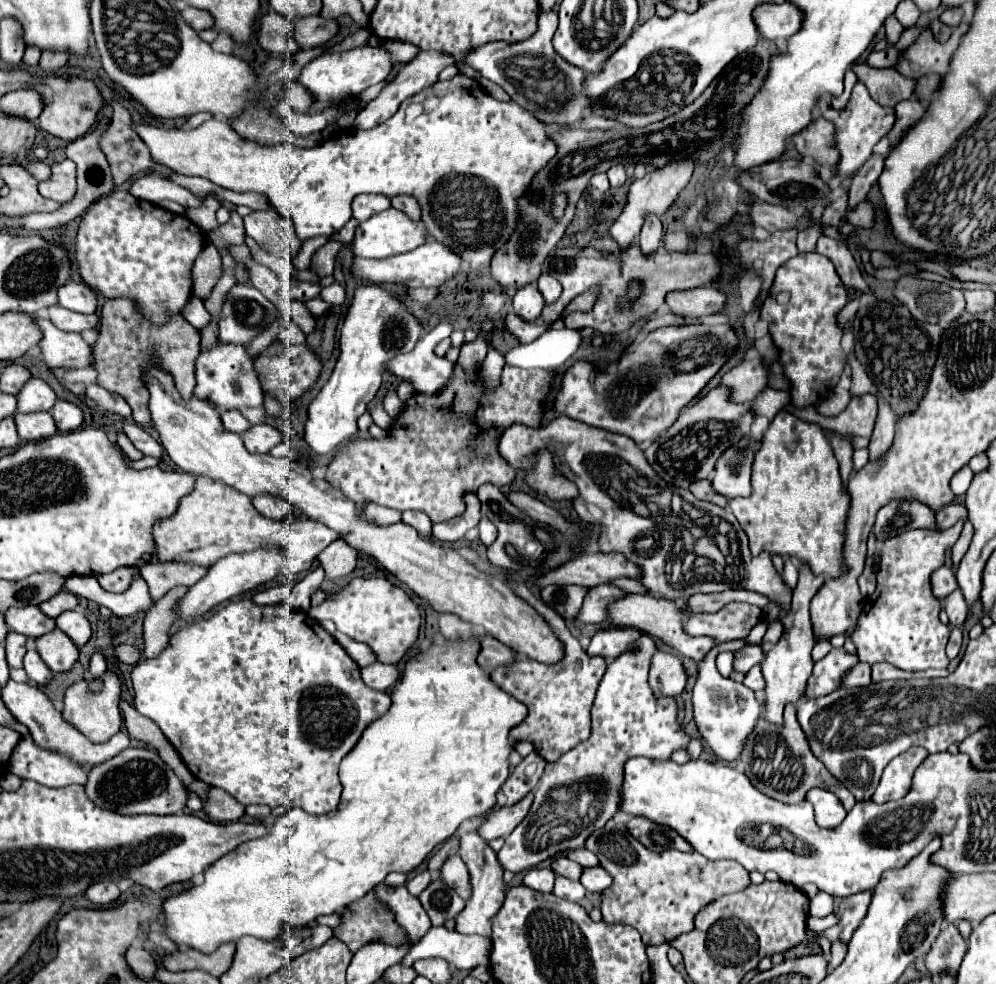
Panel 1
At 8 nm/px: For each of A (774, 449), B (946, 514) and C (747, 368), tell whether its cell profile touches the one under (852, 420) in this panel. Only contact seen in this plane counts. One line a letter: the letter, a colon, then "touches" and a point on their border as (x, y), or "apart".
A: touches (802, 419)
B: apart
C: apart

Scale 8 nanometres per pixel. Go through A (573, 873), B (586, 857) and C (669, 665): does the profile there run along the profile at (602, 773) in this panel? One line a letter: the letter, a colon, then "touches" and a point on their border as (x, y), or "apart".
A: touches (556, 856)
B: touches (574, 849)
C: touches (650, 684)

